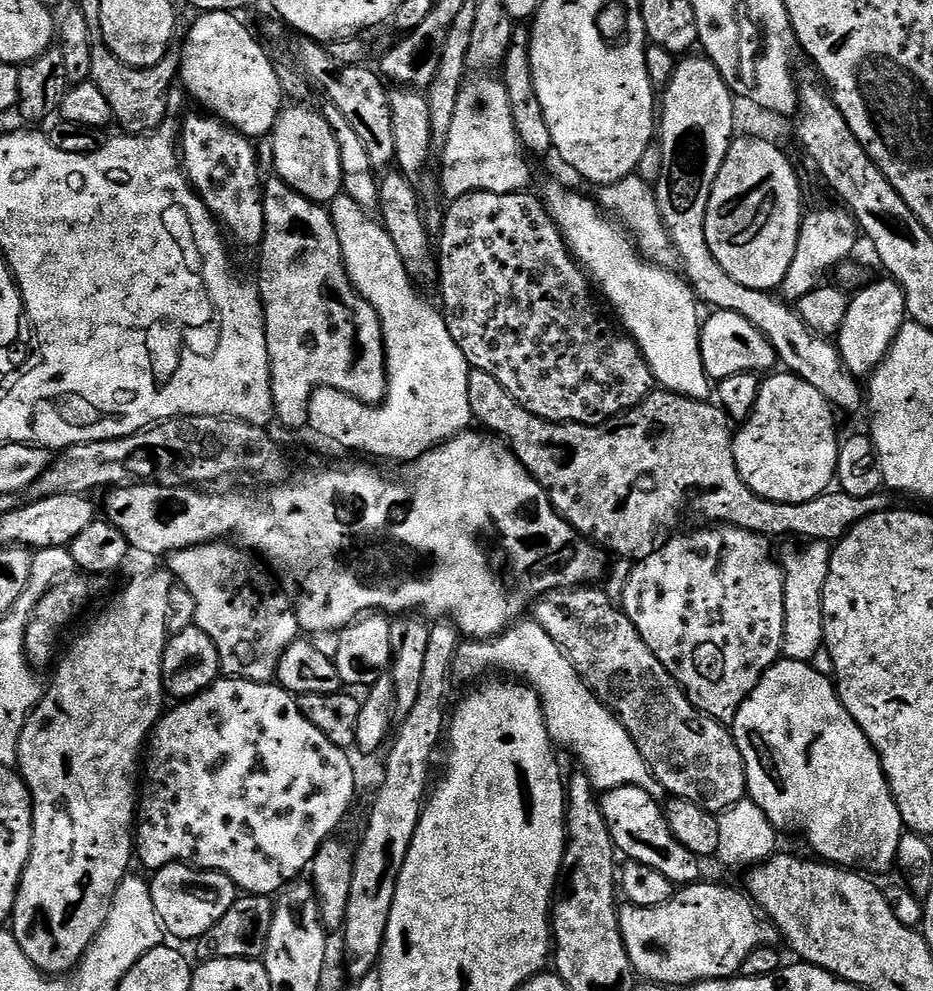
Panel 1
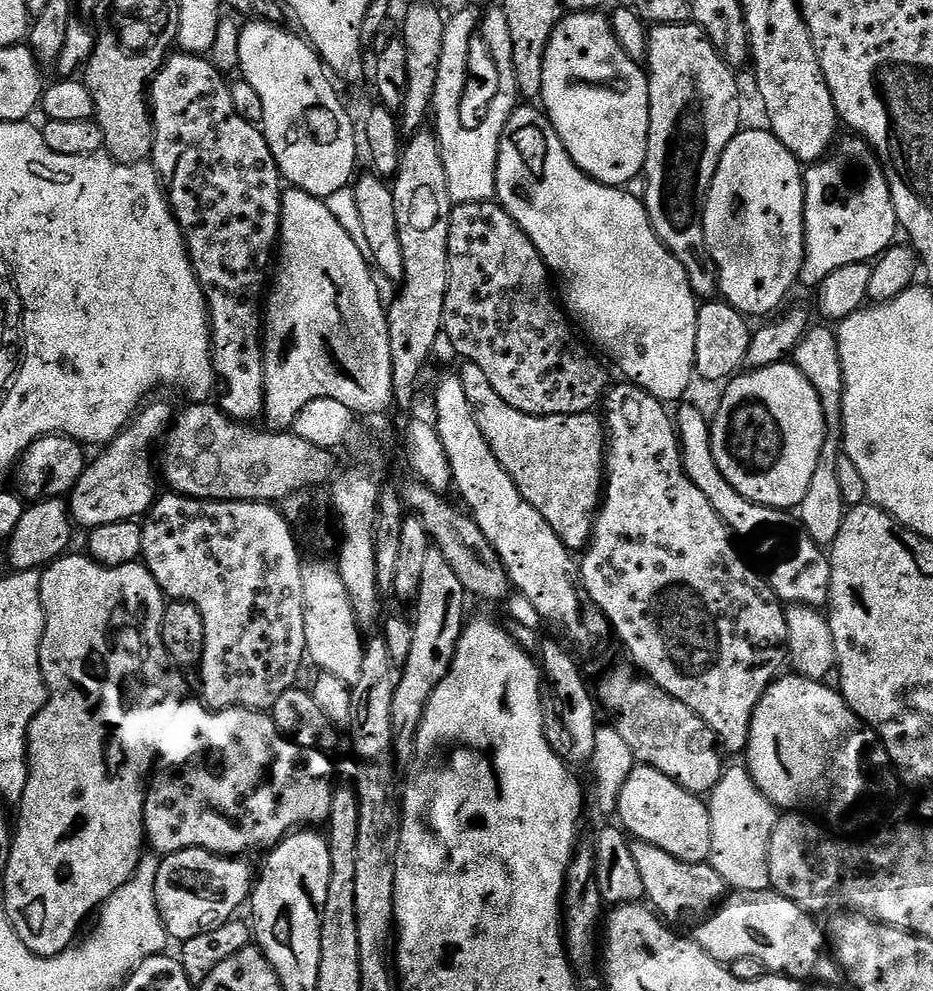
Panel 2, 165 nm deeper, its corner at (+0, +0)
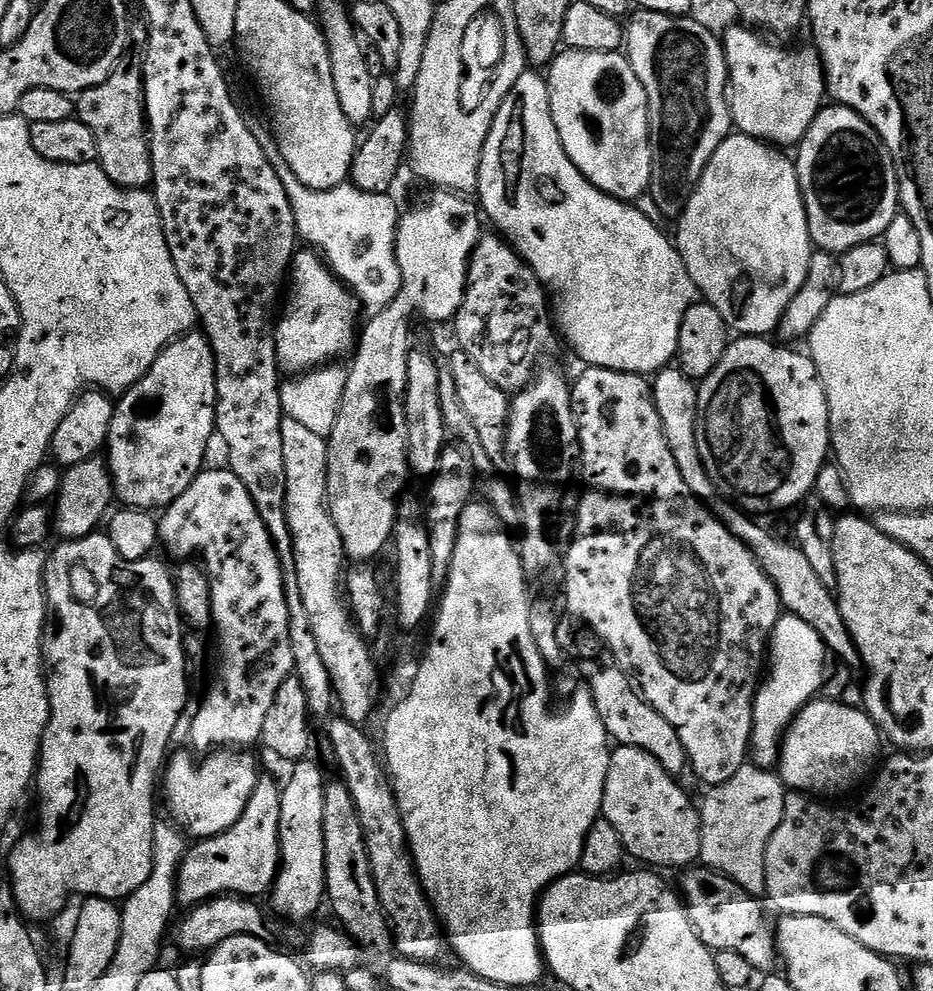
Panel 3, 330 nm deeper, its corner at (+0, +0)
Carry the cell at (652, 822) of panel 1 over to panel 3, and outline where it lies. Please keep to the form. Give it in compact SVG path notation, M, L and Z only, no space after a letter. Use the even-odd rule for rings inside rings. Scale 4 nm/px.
M707 866L689 867L681 876L684 877L678 883L678 891L700 941L713 953L734 950L734 954L742 954L742 958L746 958L746 962L750 962L757 973L771 973L775 969L772 967L778 964L776 933L770 920L768 924L768 916L760 905L761 901L742 890L742 886L738 886L728 876Z

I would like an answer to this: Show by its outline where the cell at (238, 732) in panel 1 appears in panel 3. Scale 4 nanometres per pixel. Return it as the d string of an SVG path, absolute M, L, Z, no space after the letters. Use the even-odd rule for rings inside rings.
M180 750L167 761L162 776L162 796L168 799L171 823L197 841L222 834L238 822L256 788L256 760L244 750L216 750L199 764L190 751Z

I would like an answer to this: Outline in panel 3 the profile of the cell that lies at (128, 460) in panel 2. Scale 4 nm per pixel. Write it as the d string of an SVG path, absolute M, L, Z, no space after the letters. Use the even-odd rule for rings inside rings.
M193 330L185 332L183 336L167 344L162 350L162 354L158 354L154 366L150 366L148 373L135 386L129 388L127 392L121 395L115 401L115 405L116 409L110 422L110 434L106 445L106 463L108 473L112 476L112 490L115 499L126 508L163 510L169 504L173 504L188 489L190 482L194 482L194 478L205 467L204 455L208 452L208 443L214 440L214 433L216 432L216 367L214 366L212 347L207 336L204 335L203 331Z

